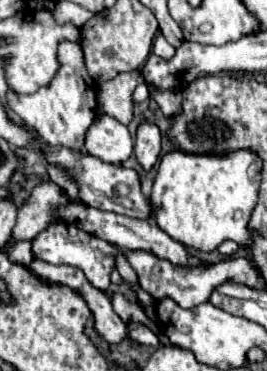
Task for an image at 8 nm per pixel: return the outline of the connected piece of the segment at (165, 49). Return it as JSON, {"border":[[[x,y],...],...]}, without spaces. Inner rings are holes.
{"border":[[[159,36],[159,38],[155,40],[155,44],[153,44],[153,52],[155,52],[157,56],[165,58],[165,60],[171,60],[171,58],[175,56],[175,50],[171,50],[171,44],[169,44],[163,36]]]}

